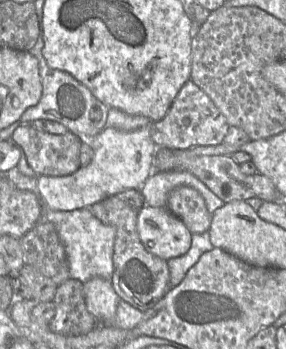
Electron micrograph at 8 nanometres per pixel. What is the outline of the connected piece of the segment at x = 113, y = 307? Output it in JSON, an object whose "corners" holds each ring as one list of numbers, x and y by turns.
{"corners":[[94,277,83,283,83,293,87,310,98,323,101,326,113,325,120,298,111,280]]}

